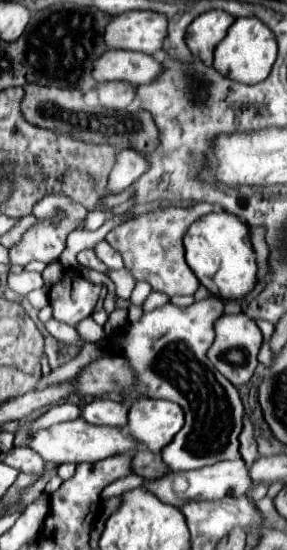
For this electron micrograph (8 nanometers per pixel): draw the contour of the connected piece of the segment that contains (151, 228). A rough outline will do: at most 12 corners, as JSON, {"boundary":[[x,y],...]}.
{"boundary":[[210,203],[158,209],[106,241],[136,281],[194,295],[182,237]]}

